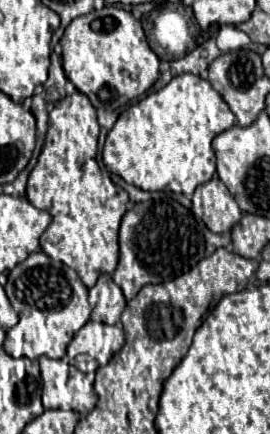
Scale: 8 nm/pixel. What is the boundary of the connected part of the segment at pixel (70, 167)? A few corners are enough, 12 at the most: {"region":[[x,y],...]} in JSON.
{"region":[[75,91],[49,113],[27,199],[41,249],[87,287],[113,273],[125,190],[105,189],[99,123]]}

